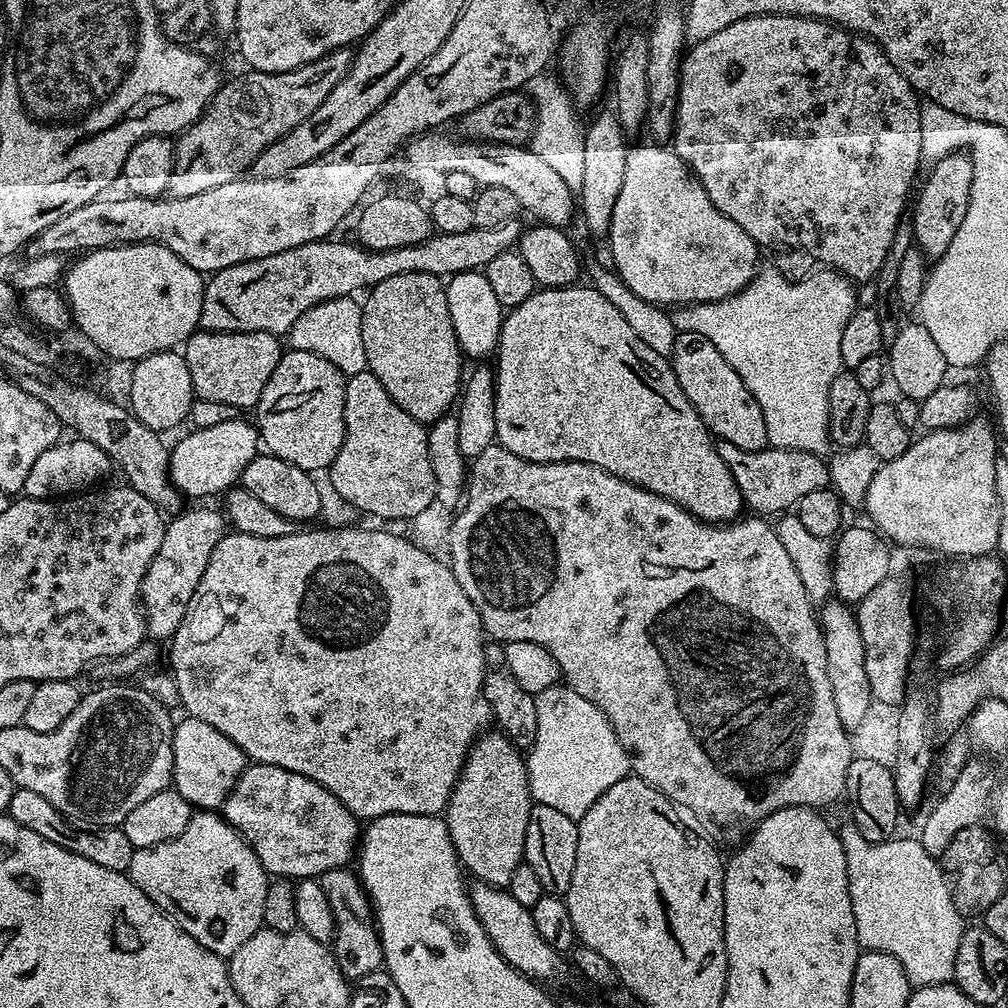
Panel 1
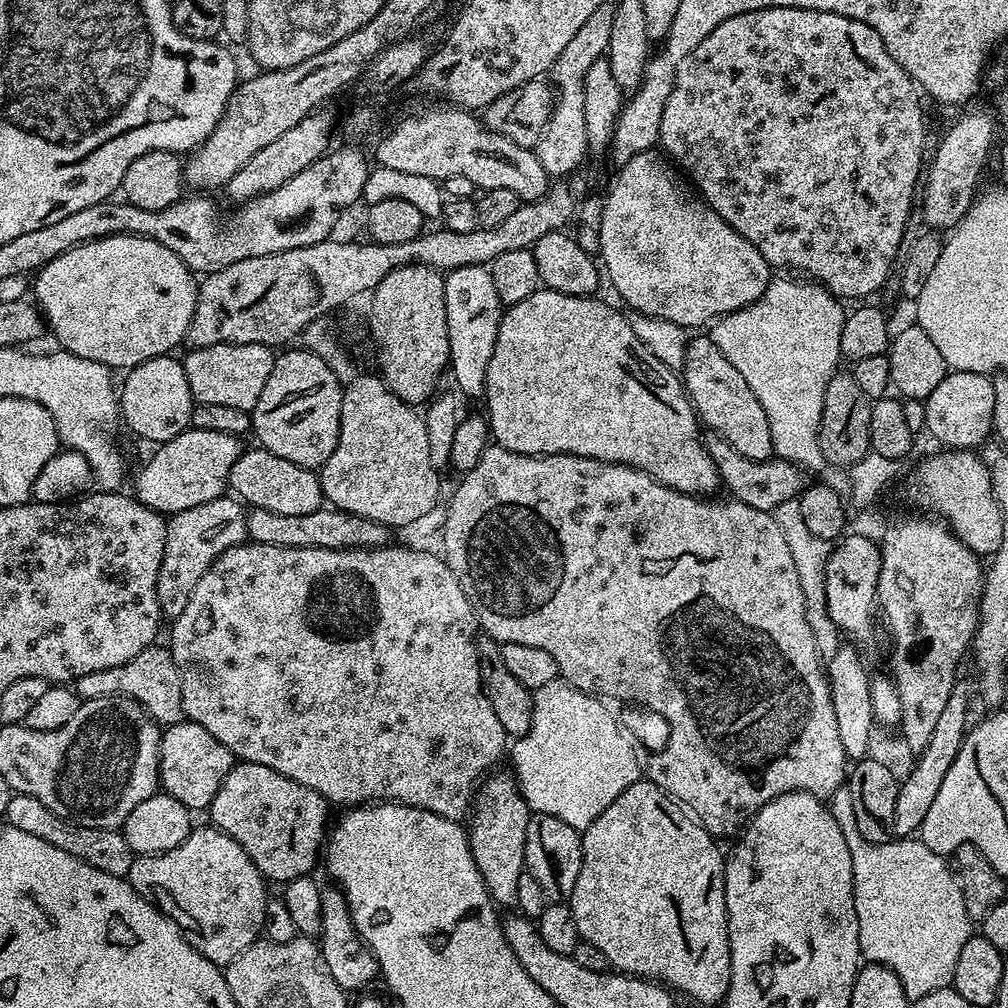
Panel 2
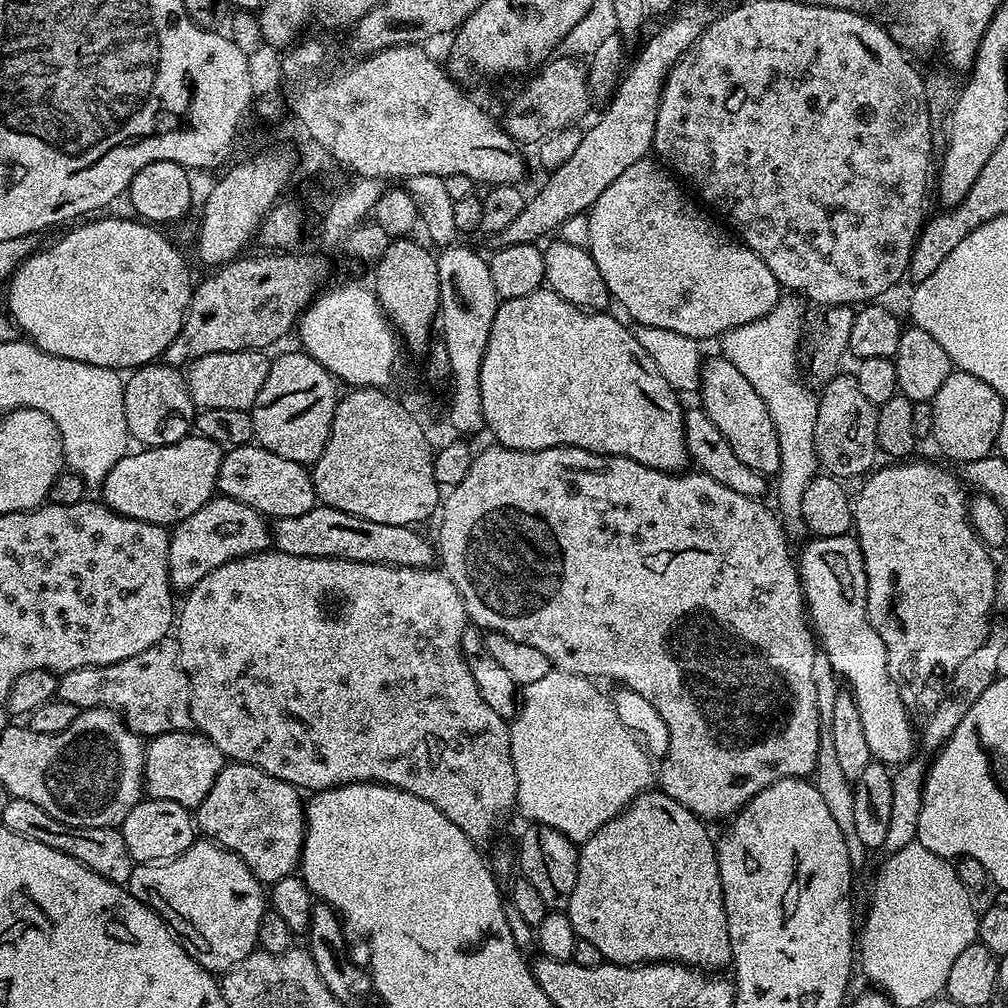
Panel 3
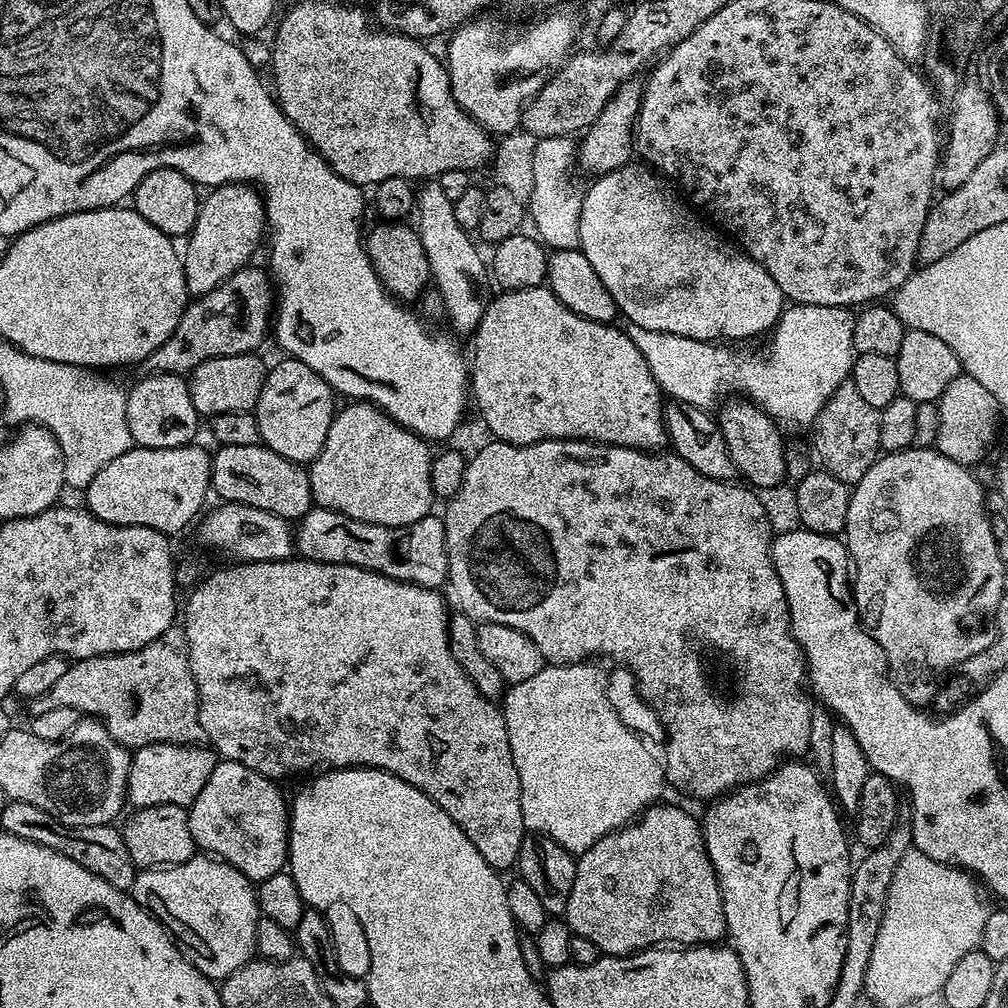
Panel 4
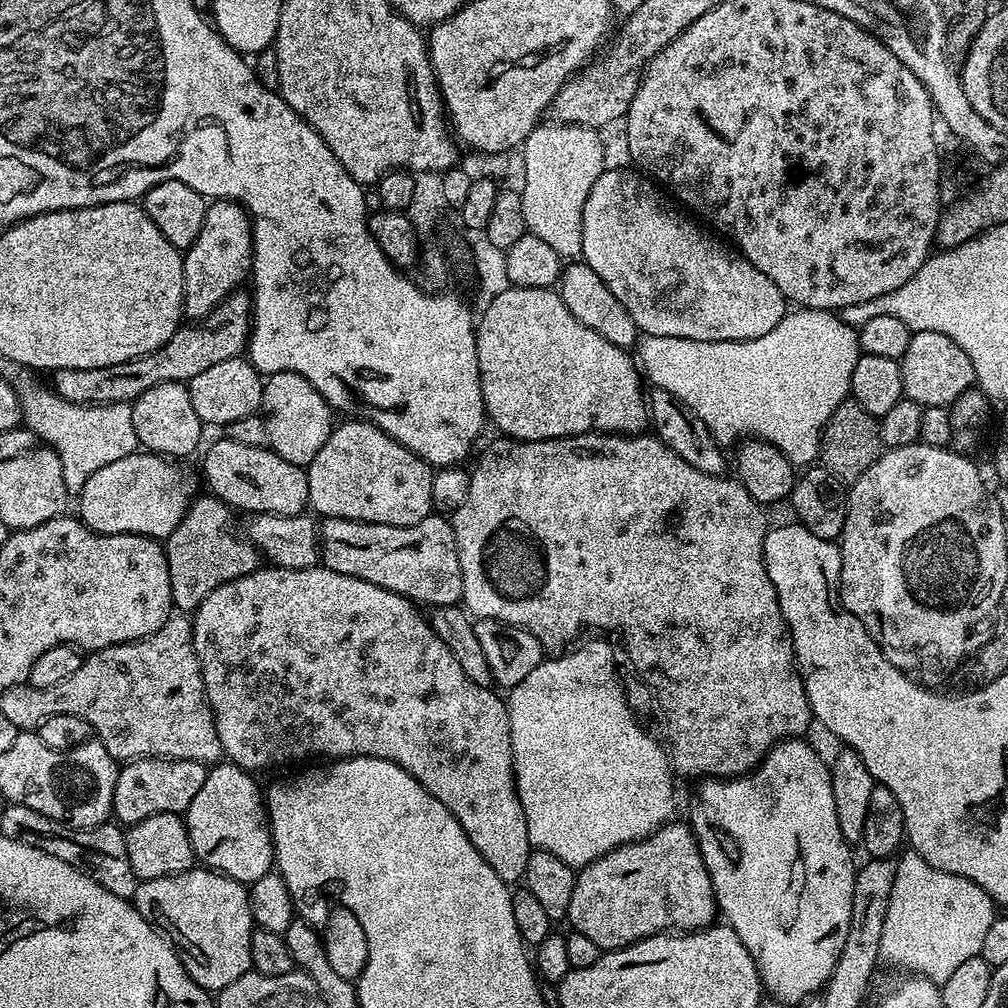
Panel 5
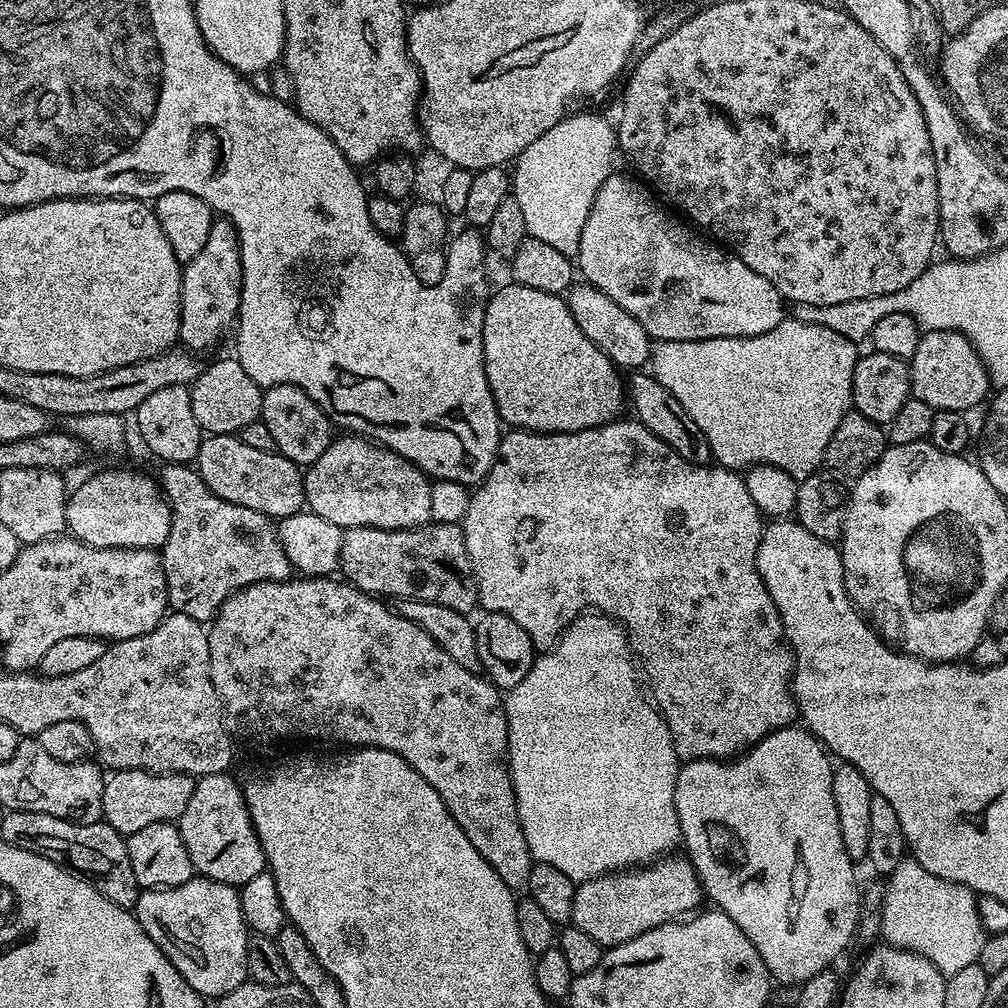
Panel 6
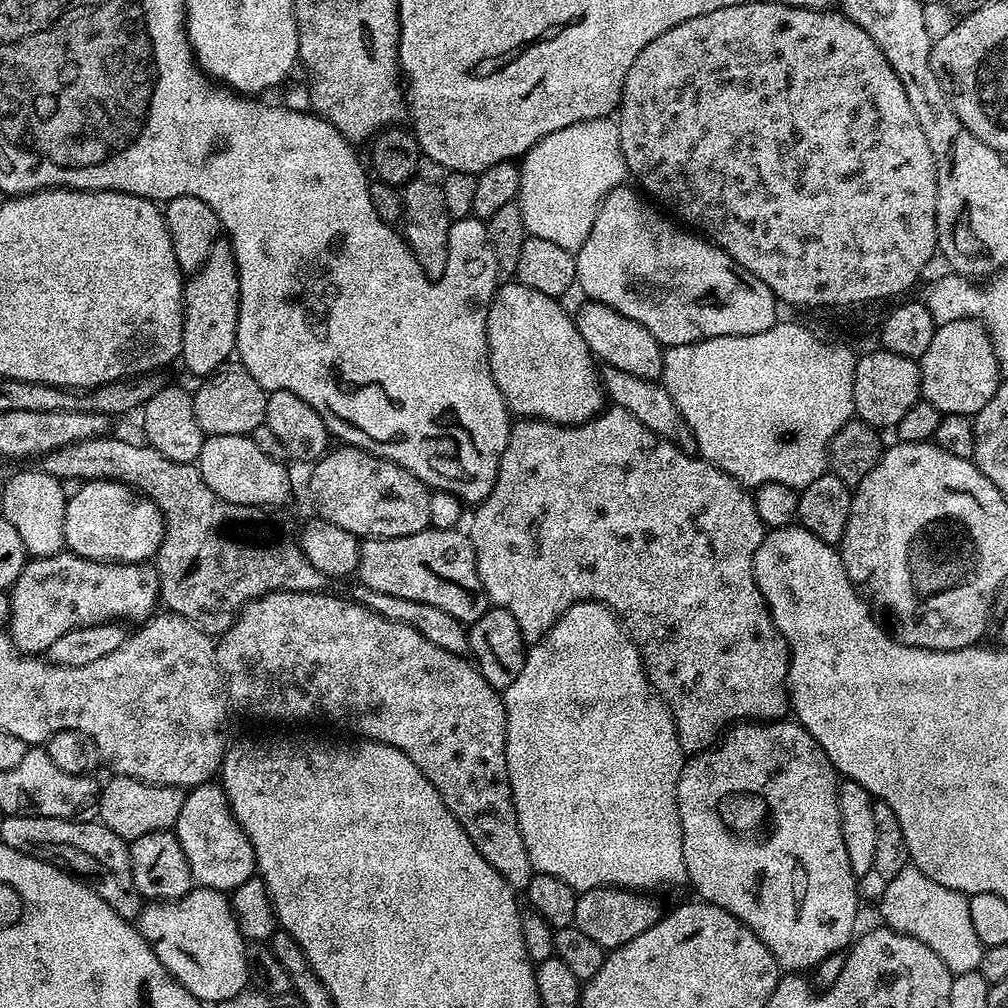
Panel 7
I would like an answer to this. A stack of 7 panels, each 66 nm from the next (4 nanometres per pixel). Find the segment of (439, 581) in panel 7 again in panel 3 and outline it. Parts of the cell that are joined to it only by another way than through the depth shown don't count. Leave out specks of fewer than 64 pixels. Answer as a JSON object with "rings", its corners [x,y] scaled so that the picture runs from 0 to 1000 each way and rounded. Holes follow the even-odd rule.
{"rings":[[[314,502],[304,506],[304,510],[279,512],[269,517],[268,527],[273,547],[284,550],[393,560],[396,563],[423,563],[431,556],[430,537],[428,540],[412,523],[367,518],[334,504]]]}

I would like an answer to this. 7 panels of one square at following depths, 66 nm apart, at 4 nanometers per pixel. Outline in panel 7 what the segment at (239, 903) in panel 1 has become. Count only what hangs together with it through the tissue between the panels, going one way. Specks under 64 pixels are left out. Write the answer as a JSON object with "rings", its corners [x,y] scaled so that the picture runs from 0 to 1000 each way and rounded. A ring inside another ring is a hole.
{"rings":[[[194,879],[176,893],[144,896],[137,920],[153,946],[157,946],[157,954],[203,997],[232,990],[247,979],[244,934],[230,906],[230,894],[223,886]]]}

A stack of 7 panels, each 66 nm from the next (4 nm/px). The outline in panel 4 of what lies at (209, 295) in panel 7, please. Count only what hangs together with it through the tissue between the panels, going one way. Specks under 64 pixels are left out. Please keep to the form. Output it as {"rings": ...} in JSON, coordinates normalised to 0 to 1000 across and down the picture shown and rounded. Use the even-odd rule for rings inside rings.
{"rings":[[[221,183],[218,187],[209,188],[199,197],[196,216],[192,220],[189,230],[185,235],[187,243],[181,246],[181,257],[183,259],[183,275],[187,285],[188,295],[203,294],[208,288],[212,288],[224,276],[228,276],[237,266],[247,265],[250,253],[254,245],[264,234],[264,219],[262,216],[262,203],[257,189],[249,183]]]}

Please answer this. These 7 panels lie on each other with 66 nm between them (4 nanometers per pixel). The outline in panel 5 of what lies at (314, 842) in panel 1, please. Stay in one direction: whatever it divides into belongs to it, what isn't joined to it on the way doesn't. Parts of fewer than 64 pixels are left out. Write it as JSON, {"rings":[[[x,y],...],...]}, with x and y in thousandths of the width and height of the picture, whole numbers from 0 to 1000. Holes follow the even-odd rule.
{"rings":[[[215,756],[209,759],[204,768],[204,776],[200,776],[200,784],[192,788],[192,796],[188,796],[183,810],[183,818],[187,820],[188,827],[188,839],[192,843],[195,854],[201,860],[232,871],[243,879],[256,875],[260,867],[271,864],[272,861],[270,822],[266,820],[264,790],[250,770],[253,769],[247,763],[237,762],[229,756]]]}

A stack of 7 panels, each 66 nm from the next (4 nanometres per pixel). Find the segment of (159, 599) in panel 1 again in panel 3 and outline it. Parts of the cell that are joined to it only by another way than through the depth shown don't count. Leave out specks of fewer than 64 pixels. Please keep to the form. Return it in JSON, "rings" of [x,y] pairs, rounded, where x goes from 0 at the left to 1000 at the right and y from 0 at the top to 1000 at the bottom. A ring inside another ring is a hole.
{"rings":[[[215,491],[192,506],[188,514],[170,525],[167,533],[167,576],[176,588],[186,589],[208,565],[238,552],[265,548],[270,540],[268,520],[263,513],[240,498]]]}

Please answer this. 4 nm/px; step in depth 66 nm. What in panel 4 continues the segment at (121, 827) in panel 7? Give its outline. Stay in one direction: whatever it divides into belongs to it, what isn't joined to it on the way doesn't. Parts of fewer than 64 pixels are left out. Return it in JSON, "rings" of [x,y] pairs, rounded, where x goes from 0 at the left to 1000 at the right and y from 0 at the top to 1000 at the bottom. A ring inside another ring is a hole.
{"rings":[[[150,738],[134,743],[127,769],[126,797],[132,803],[166,798],[187,802],[196,792],[200,780],[204,780],[215,753],[209,741],[198,738]]]}

